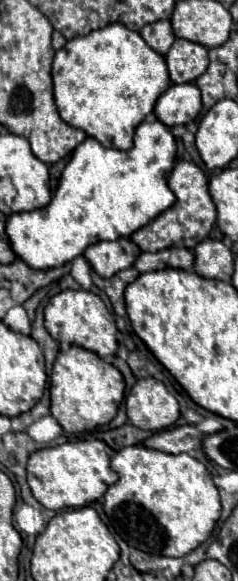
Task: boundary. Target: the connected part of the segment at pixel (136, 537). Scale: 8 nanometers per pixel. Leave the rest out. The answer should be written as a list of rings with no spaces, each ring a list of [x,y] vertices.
[[[143,444],[115,452],[111,468],[119,474],[117,484],[105,492],[105,514],[115,532],[133,548],[157,556],[185,556],[201,546],[221,516],[219,490],[207,468],[189,454],[167,454]]]

